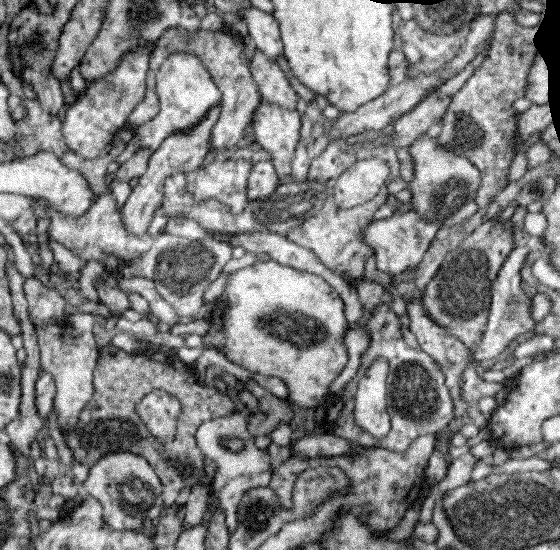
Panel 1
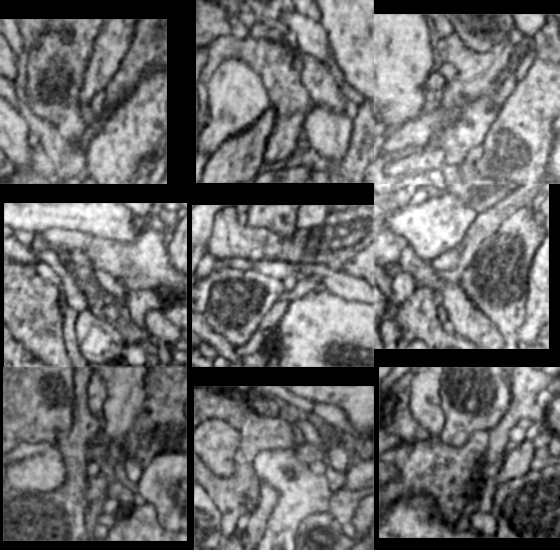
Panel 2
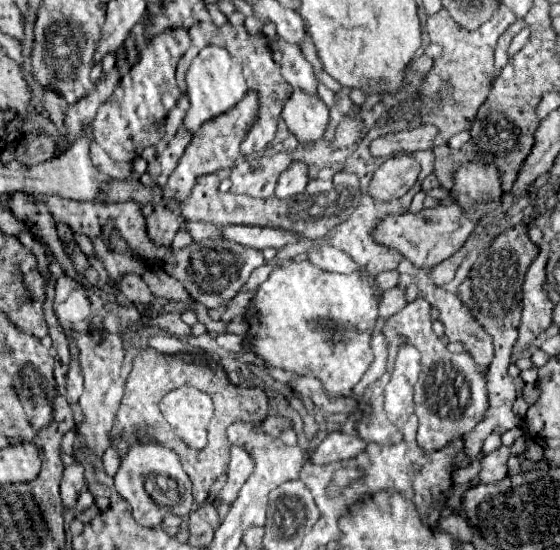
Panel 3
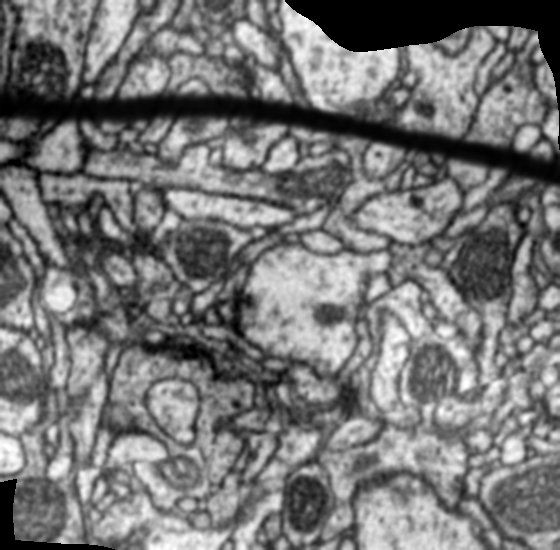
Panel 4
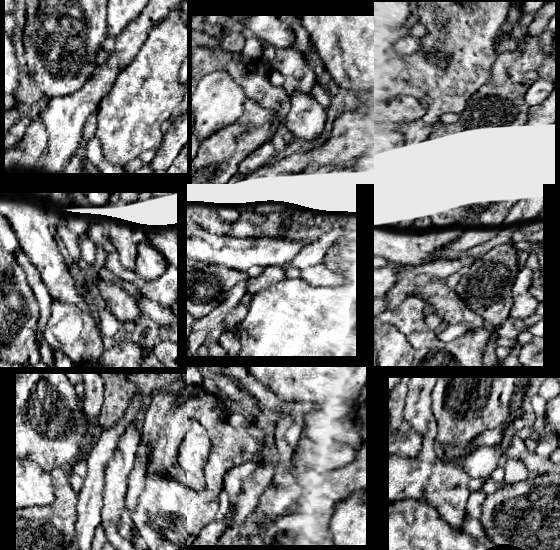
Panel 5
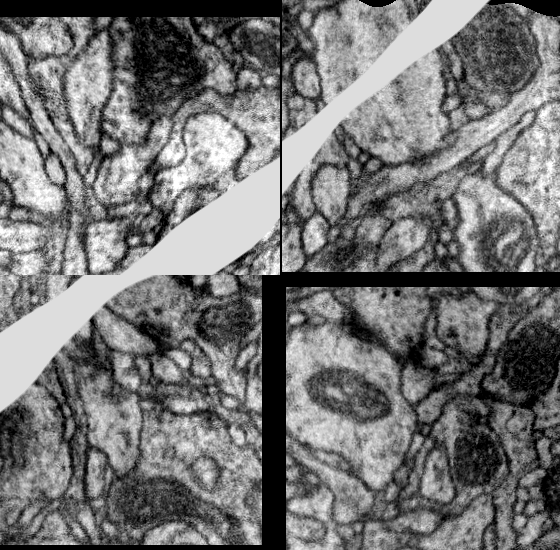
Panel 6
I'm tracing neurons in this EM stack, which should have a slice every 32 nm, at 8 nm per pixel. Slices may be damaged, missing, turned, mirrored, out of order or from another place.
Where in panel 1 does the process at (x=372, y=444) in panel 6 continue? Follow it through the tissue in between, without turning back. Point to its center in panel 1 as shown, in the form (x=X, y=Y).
(x=278, y=322)

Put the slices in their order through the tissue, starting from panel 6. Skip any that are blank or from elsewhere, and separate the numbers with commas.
6, 1, 2, 3, 4, 5

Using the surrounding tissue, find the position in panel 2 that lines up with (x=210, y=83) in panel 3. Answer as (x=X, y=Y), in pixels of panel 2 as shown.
(x=232, y=94)

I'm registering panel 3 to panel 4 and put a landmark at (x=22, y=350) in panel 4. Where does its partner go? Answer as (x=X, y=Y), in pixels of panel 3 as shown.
(x=36, y=358)

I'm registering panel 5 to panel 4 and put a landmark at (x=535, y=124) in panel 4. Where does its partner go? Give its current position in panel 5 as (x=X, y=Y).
(x=550, y=81)

